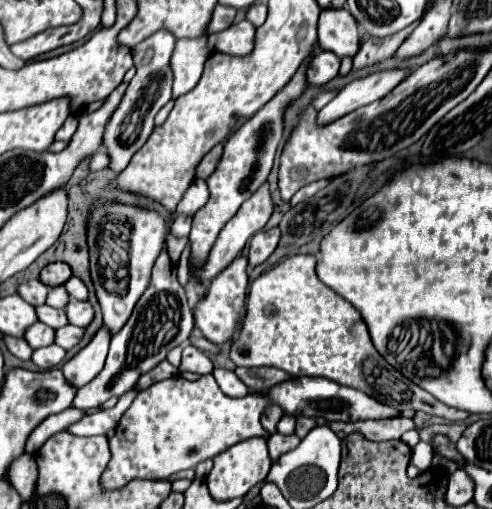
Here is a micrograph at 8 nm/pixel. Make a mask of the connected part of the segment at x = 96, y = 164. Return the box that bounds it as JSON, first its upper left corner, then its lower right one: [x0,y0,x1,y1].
[89,150,109,172]

